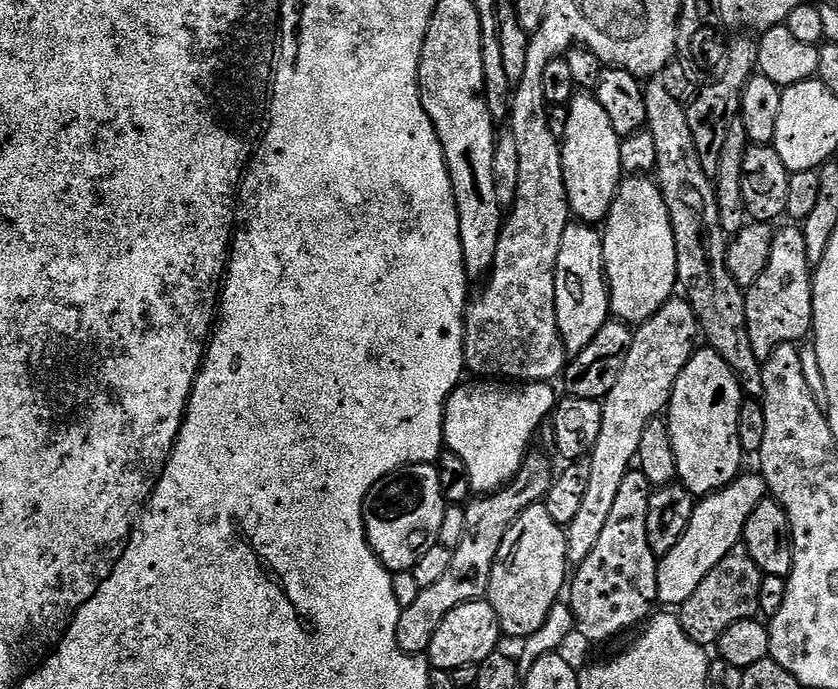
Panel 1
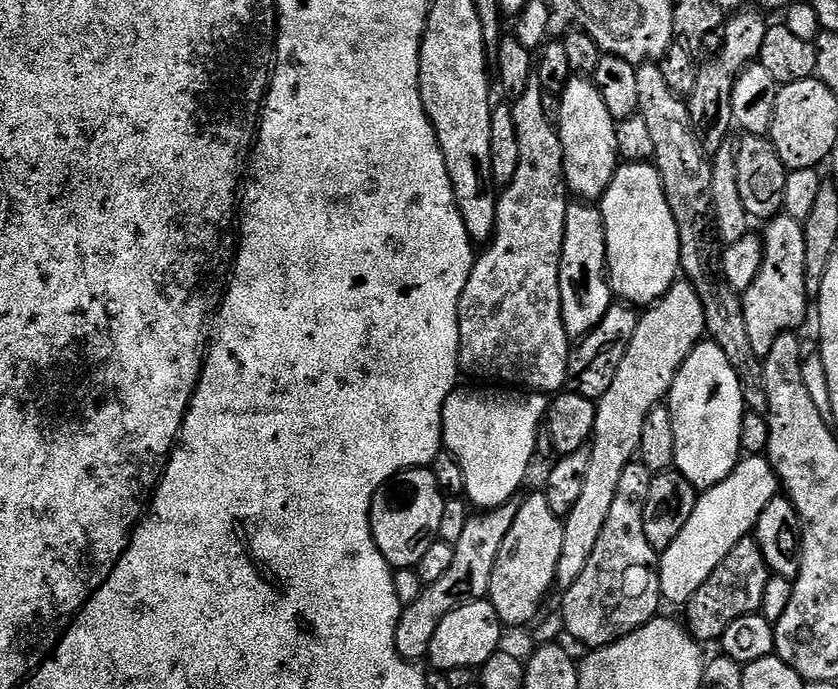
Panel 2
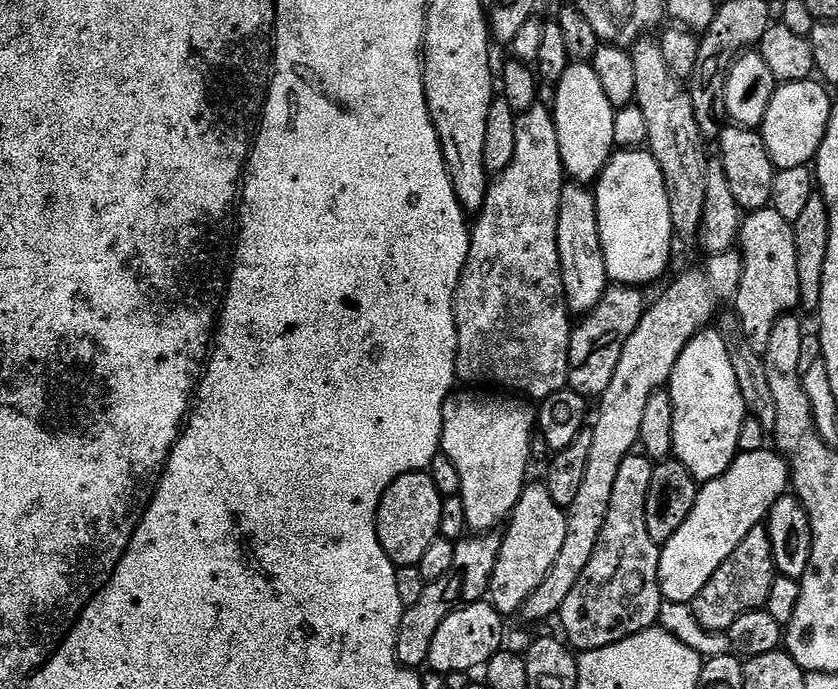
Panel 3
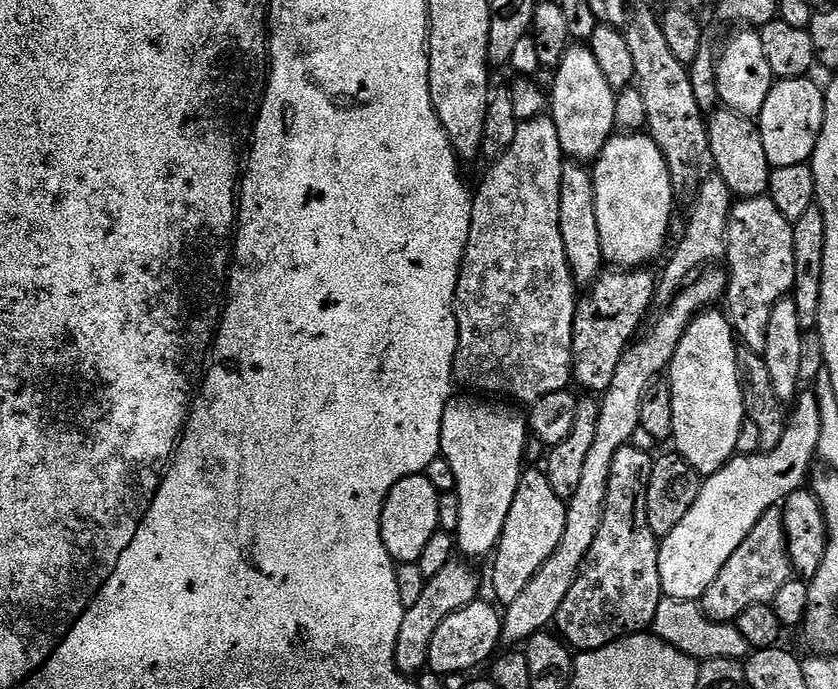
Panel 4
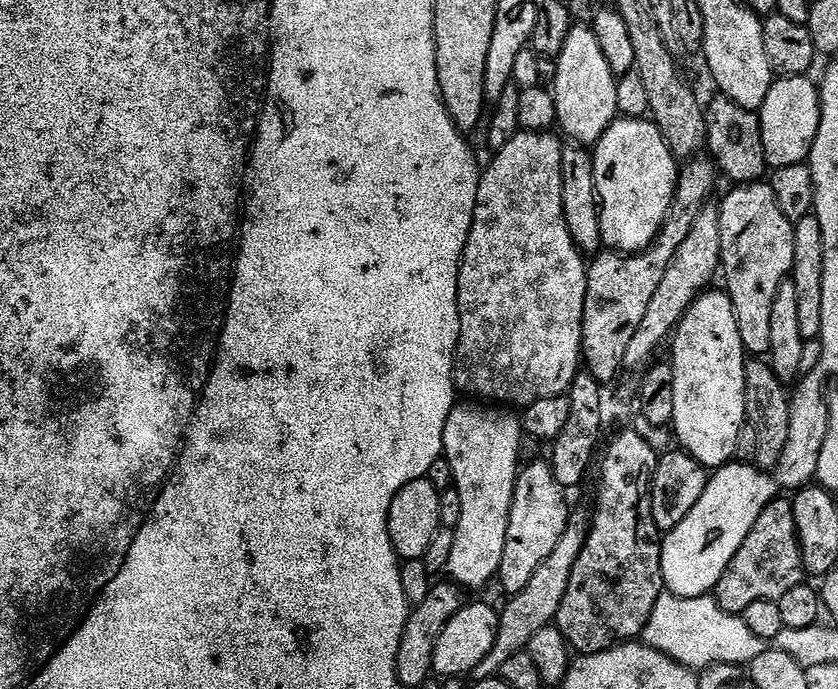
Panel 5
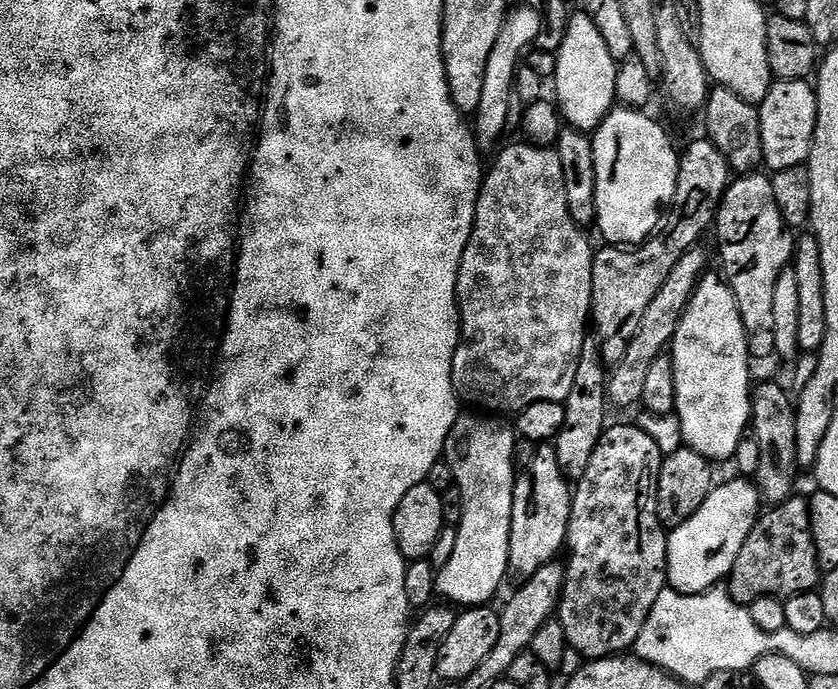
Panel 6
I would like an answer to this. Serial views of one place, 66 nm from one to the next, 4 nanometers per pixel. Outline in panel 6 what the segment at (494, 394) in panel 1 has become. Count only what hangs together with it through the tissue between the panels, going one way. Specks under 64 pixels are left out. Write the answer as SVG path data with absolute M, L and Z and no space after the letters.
M461 415L456 425L450 430L448 440L444 443L443 459L447 461L453 472L455 487L464 500L462 518L455 529L456 541L454 554L450 554L450 562L442 566L436 574L436 596L441 601L461 609L478 608L492 602L500 583L508 576L508 555L510 554L510 526L512 525L512 511L514 510L514 489L518 469L512 465L512 455L516 452L518 436L511 427L503 424L503 419L487 420L487 415Z

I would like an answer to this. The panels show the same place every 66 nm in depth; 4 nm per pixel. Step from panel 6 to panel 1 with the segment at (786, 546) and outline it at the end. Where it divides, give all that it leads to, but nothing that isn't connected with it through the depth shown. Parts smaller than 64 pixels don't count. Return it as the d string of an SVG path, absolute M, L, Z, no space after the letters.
M737 546L702 578L698 590L686 598L686 602L679 605L678 615L682 622L682 630L690 639L701 646L719 645L722 634L734 626L734 622L751 620L760 611L759 588L762 573L760 568L750 558L750 554L742 546Z

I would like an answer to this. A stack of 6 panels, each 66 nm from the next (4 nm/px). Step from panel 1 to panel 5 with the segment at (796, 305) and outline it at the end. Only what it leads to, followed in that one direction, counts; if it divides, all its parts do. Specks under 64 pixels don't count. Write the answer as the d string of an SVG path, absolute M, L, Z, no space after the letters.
M757 182L754 184L741 184L731 189L724 196L724 201L719 201L720 210L720 267L722 269L722 280L724 276L723 287L726 289L732 309L734 310L734 318L738 322L738 334L742 334L742 346L745 353L751 354L756 358L764 358L768 356L770 350L770 314L774 314L774 298L778 294L778 290L792 275L792 267L794 266L794 224L793 221L786 218L786 214L782 214L782 210L778 210L778 200L774 198L774 190L771 183Z

